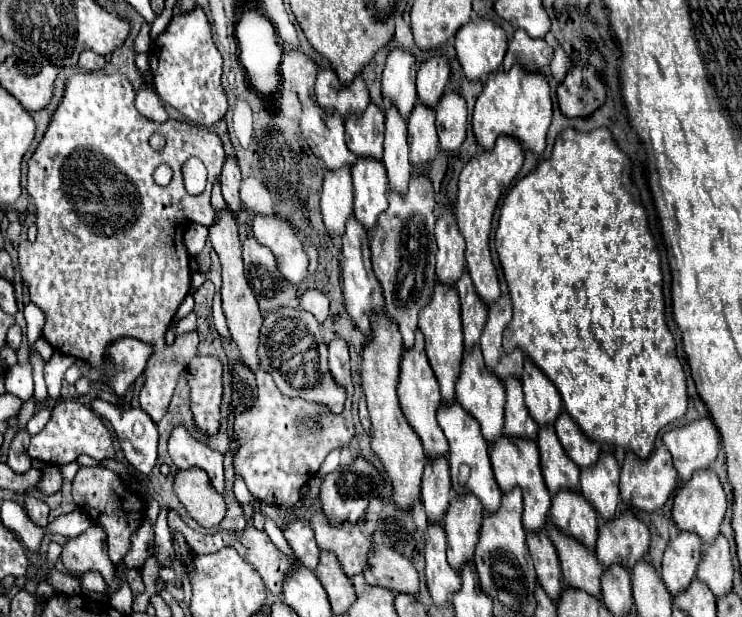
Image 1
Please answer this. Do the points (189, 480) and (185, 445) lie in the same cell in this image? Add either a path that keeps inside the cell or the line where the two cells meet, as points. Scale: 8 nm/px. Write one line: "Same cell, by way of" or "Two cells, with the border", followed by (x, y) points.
Two cells, with the border (179, 470), (190, 470), (197, 467), (199, 470), (205, 471), (214, 489), (223, 496)

